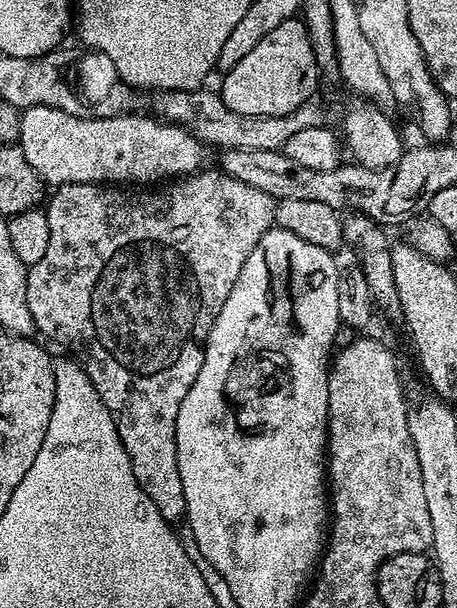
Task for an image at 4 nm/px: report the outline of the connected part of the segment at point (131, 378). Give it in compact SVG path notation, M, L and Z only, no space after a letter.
M210 169L191 174L173 180L171 183L161 184L159 187L144 187L141 193L127 193L127 188L113 187L108 183L99 185L91 185L90 183L70 183L69 185L61 185L55 190L56 193L47 198L46 212L48 214L48 222L50 223L50 244L46 247L46 252L42 255L42 259L38 259L38 263L27 266L28 278L26 279L26 304L30 307L30 315L32 316L35 328L52 341L57 341L60 345L65 345L67 352L71 354L75 360L79 361L81 367L84 368L84 374L90 379L90 383L94 387L94 391L98 391L98 395L102 399L102 403L106 403L106 407L112 412L116 418L116 426L118 433L122 439L122 443L128 452L130 459L130 467L134 471L134 479L138 483L138 487L150 499L150 503L154 503L154 507L158 507L158 515L162 515L162 519L166 519L169 523L176 523L176 520L183 518L186 514L186 491L182 491L182 475L178 475L178 443L176 442L176 424L178 423L178 407L182 407L182 399L186 399L186 391L190 391L190 387L194 387L194 379L198 379L198 371L202 371L202 359L204 358L204 343L208 340L210 331L214 327L214 319L218 319L218 311L222 311L222 303L226 303L226 298L230 296L230 287L234 287L234 283L238 279L238 275L242 275L242 263L246 263L246 259L250 255L250 251L254 251L254 247L258 247L258 239L262 239L262 235L266 235L268 229L273 228L276 219L276 203L274 198L266 195L266 191L258 191L258 187L250 187L250 183L238 183L238 179L234 179L230 175L226 175L222 171L210 171Z

